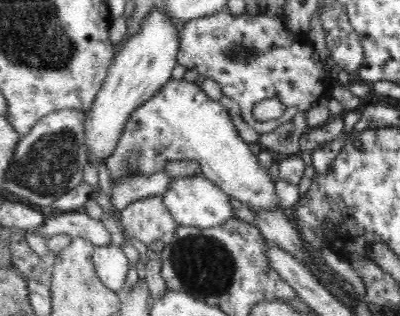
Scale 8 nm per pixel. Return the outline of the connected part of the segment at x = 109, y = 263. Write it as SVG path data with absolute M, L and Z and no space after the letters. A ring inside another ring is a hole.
M116 245L98 246L92 254L96 274L102 284L117 294L126 284L128 259L124 251Z

